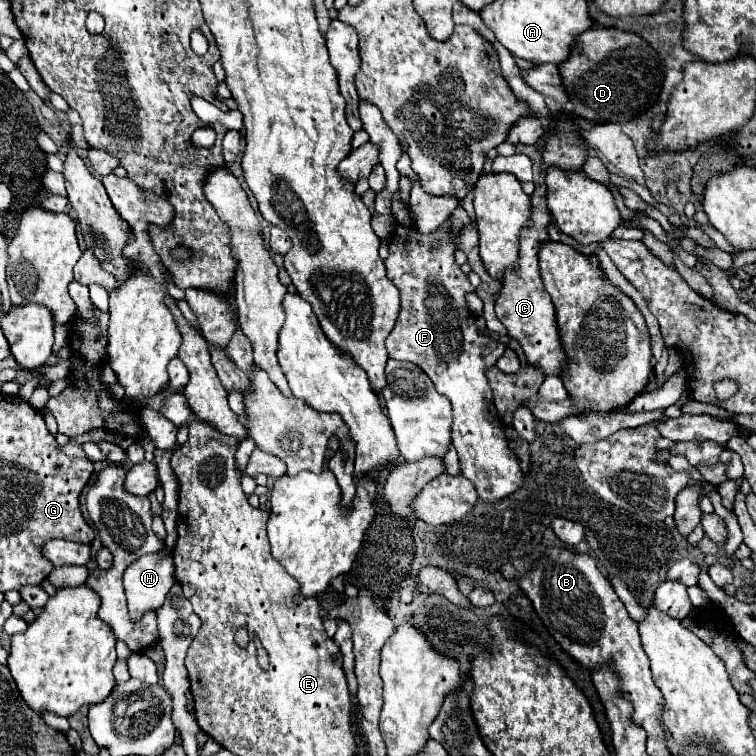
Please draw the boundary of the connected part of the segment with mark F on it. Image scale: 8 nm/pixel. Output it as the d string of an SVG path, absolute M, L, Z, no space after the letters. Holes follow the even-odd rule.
M451 222L441 224L433 234L423 236L415 228L397 224L389 258L385 260L387 278L401 292L401 312L385 346L389 358L413 362L433 380L439 394L447 396L453 406L453 446L459 454L461 474L473 482L477 494L485 502L497 502L525 484L517 454L509 448L505 426L493 404L493 390L487 380L487 370L503 356L505 344L477 332L475 316L467 310L465 294L475 288L453 260L457 246L449 234ZM441 240L441 248L433 250L431 242Z

